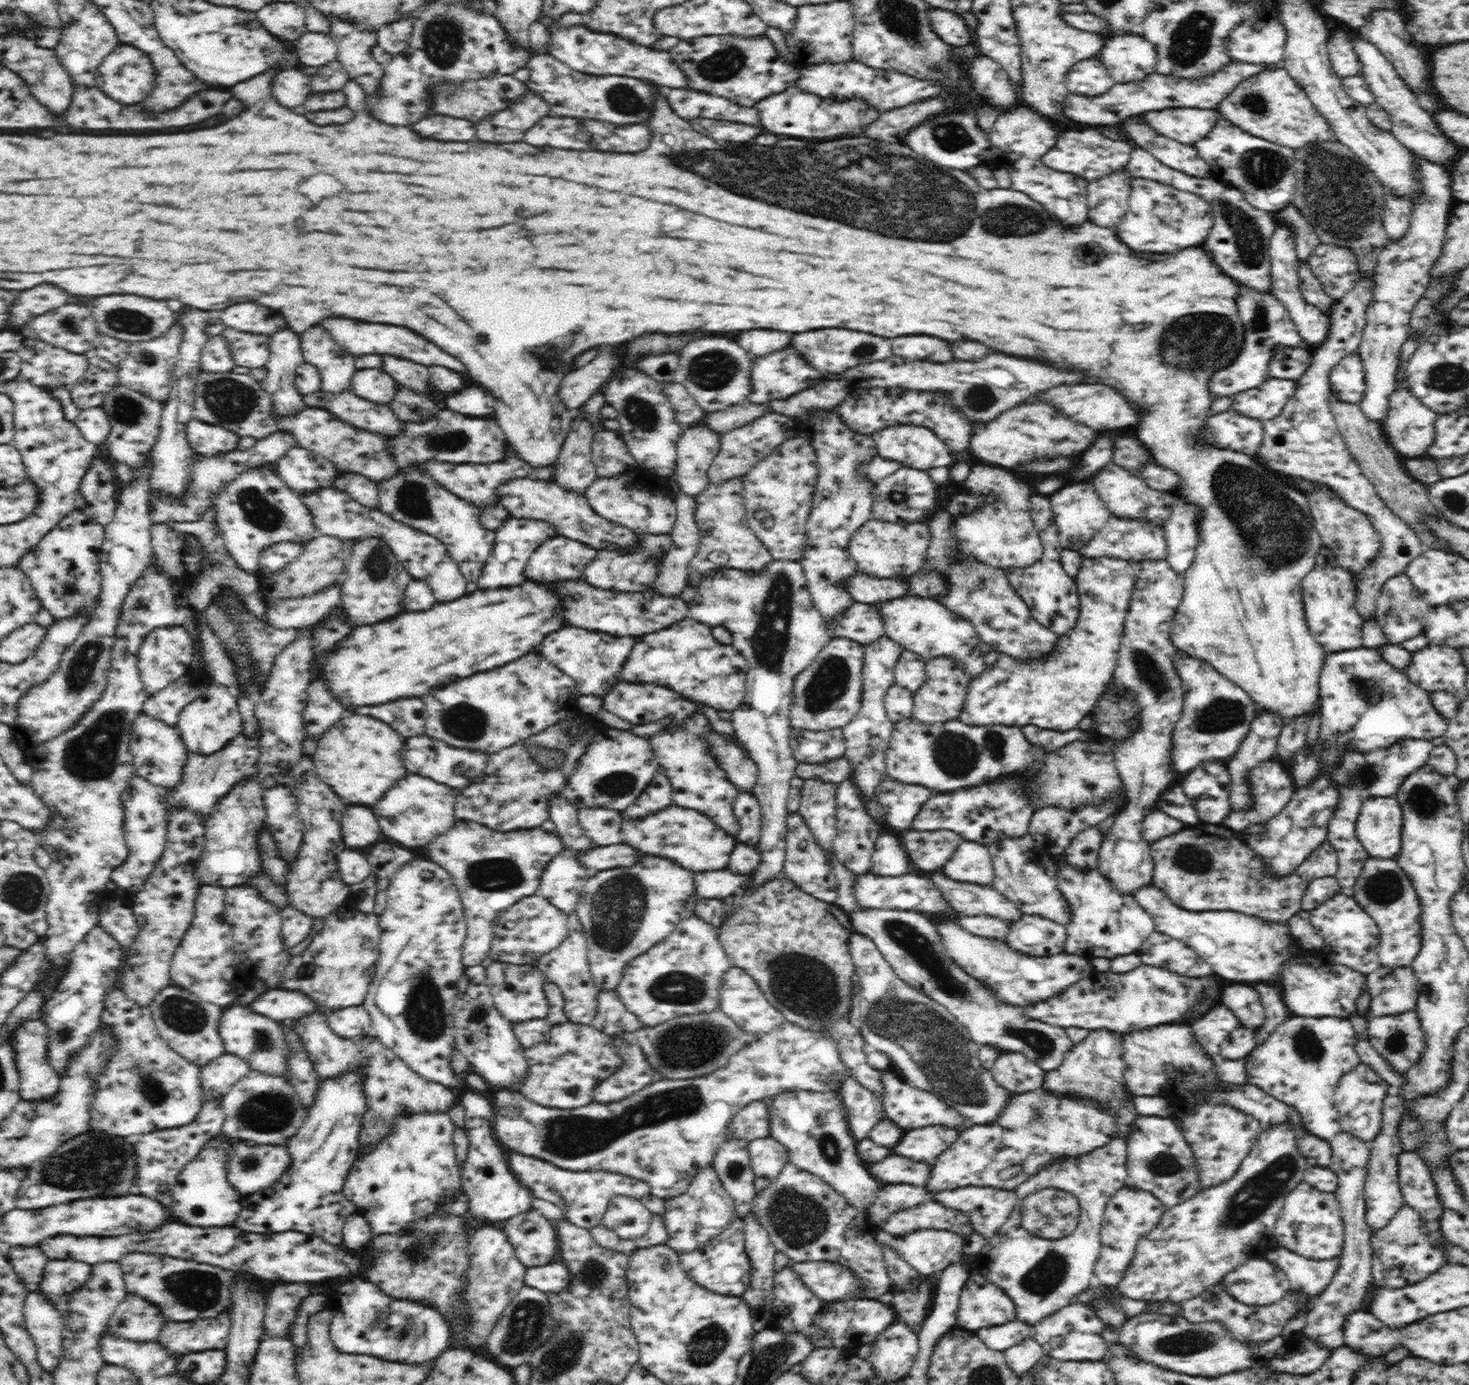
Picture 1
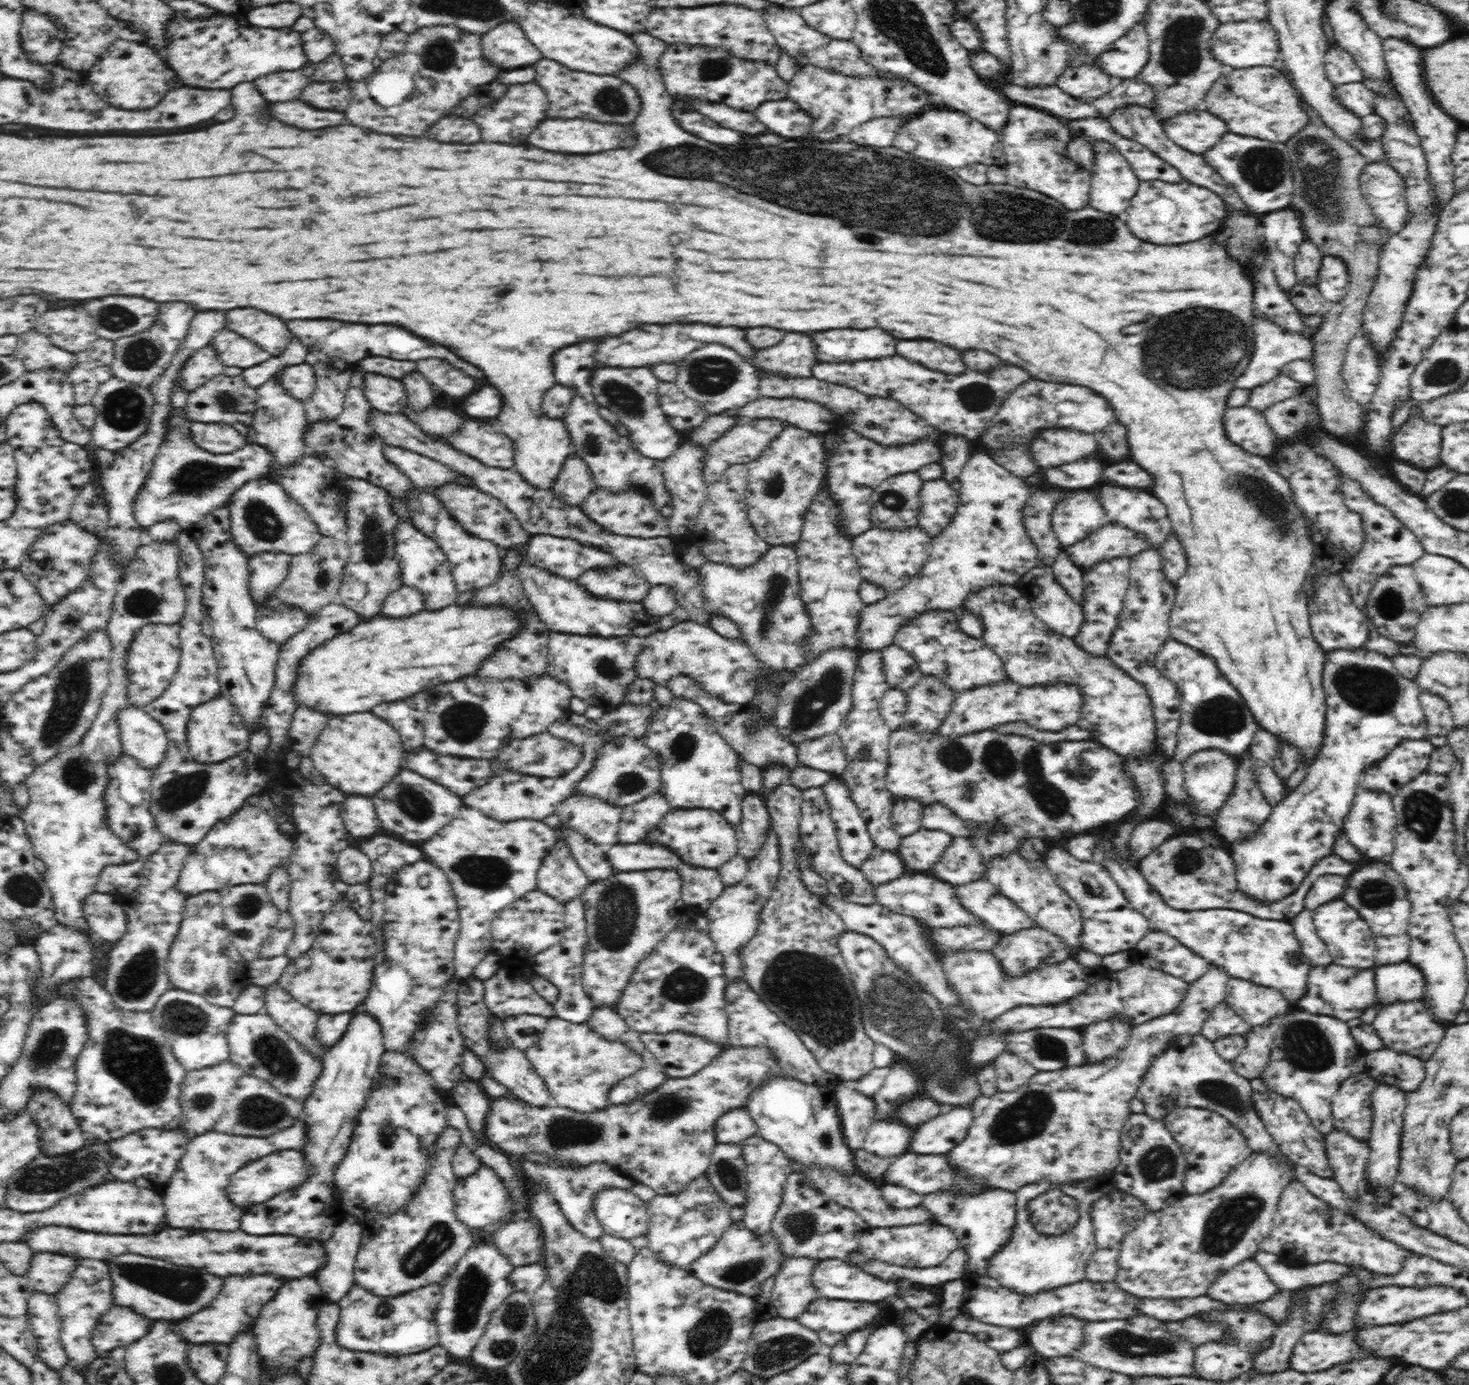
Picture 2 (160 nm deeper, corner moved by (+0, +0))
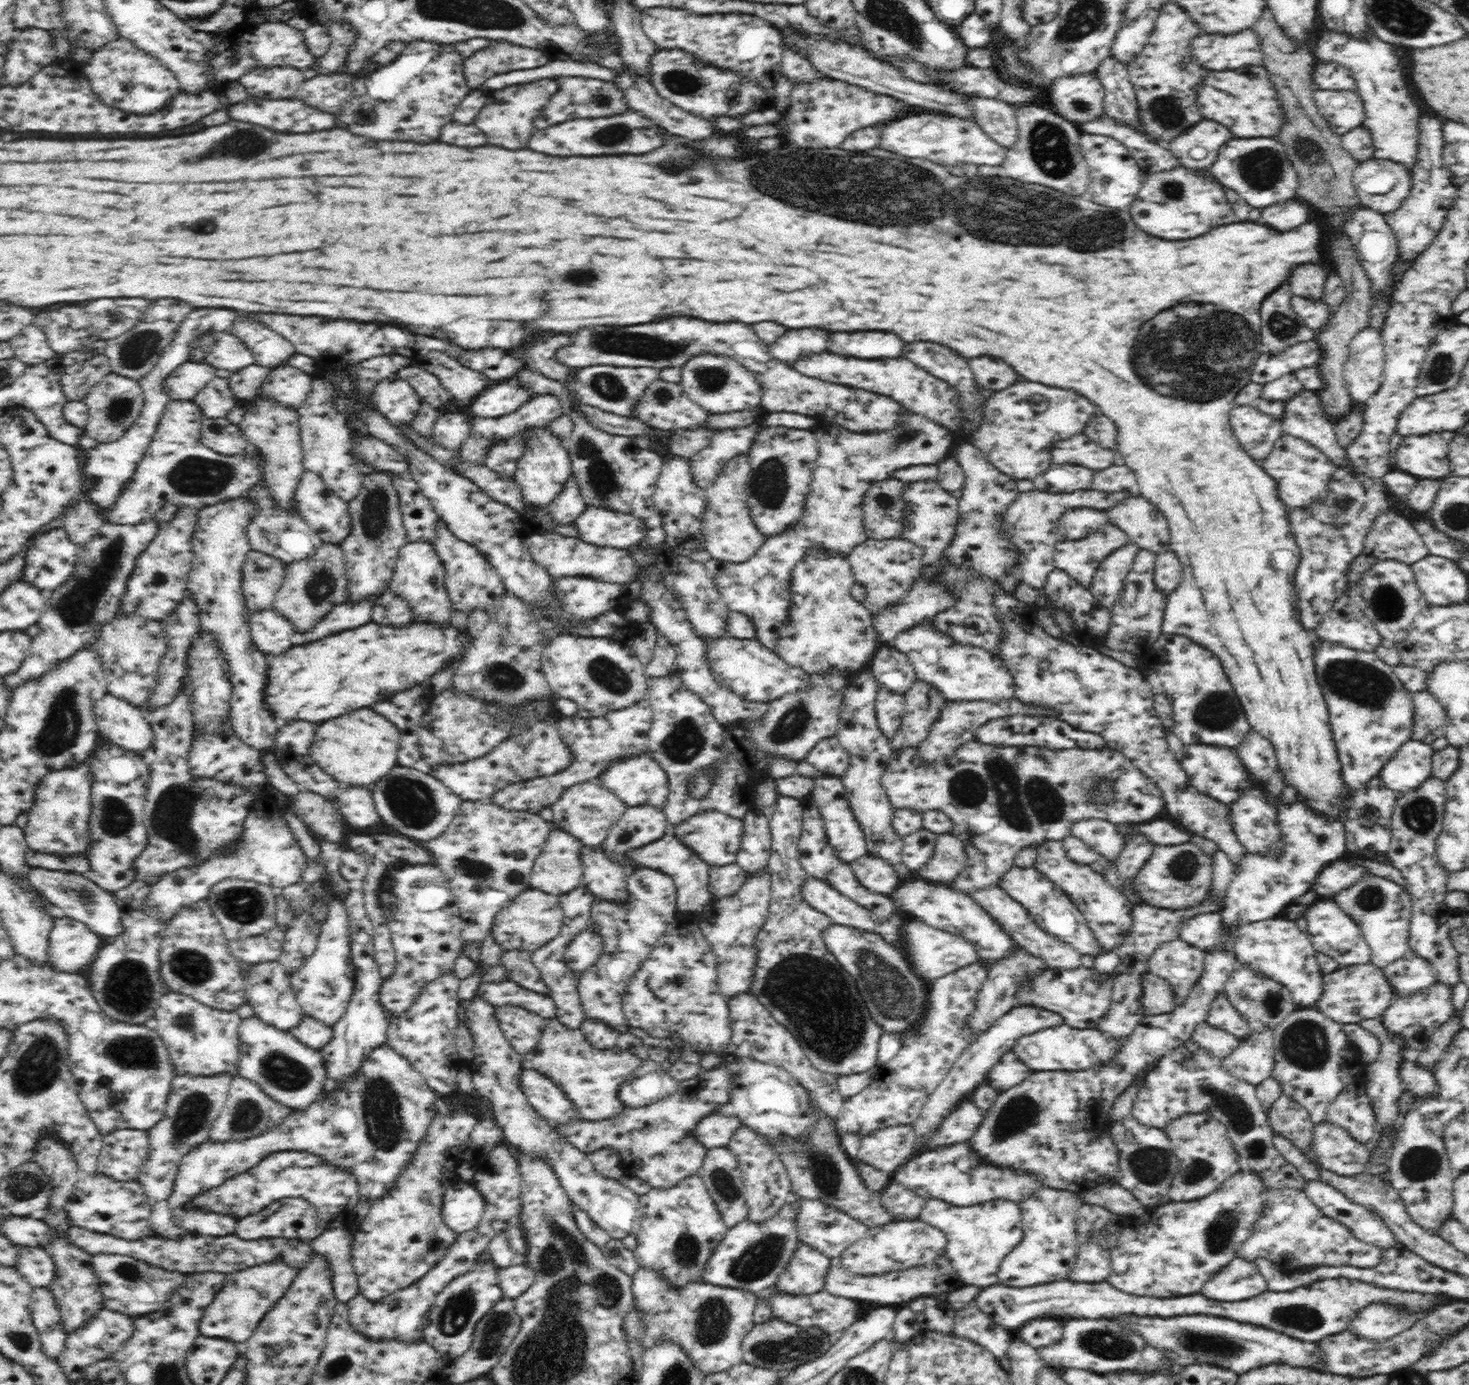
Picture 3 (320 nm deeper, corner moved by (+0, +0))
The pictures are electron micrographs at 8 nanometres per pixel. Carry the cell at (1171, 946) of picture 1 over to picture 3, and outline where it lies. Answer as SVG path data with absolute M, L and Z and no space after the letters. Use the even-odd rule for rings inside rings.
M1181 938L1164 942L1148 958L1149 972L1170 983L1173 997L1180 1006L1204 971L1206 952Z

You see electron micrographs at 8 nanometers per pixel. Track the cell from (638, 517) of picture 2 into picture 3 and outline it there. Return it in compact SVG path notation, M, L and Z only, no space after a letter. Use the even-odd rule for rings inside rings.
M595 506L586 507L574 523L577 528L577 537L580 540L600 547L628 549L630 546L638 545L645 537L646 532L641 518L633 516L633 514L624 514Z

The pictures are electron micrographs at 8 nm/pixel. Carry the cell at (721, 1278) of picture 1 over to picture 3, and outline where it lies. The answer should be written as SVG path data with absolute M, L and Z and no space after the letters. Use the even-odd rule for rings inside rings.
M790 1201L767 1221L756 1223L746 1219L729 1228L719 1246L713 1250L712 1256L706 1260L702 1280L716 1286L732 1287L753 1293L772 1288L800 1246L796 1226L798 1213L799 1204Z

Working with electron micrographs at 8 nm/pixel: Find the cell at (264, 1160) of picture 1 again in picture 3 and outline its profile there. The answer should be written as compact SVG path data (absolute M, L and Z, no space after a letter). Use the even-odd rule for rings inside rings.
M279 1152L269 1154L251 1170L238 1174L217 1188L196 1196L192 1205L208 1212L244 1218L267 1208L272 1202L304 1198L316 1209L319 1224L324 1229L344 1226L345 1215L352 1211L360 1196L356 1176L346 1170L326 1164L322 1158L308 1152Z

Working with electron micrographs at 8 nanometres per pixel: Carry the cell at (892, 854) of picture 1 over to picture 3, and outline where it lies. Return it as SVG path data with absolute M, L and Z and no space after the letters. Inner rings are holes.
M868 853L861 856L858 860L849 863L849 865L858 882L864 888L872 890L876 894L886 894L888 896L900 884L892 865L873 854Z

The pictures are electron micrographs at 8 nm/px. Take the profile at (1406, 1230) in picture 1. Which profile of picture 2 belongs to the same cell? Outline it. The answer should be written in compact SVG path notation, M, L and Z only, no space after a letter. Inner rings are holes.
M1299 1181L1284 1188L1278 1210L1272 1219L1270 1236L1260 1242L1260 1251L1270 1252L1291 1267L1336 1262L1365 1268L1376 1275L1391 1275L1402 1268L1404 1259L1414 1252L1370 1231L1362 1223L1316 1198Z

